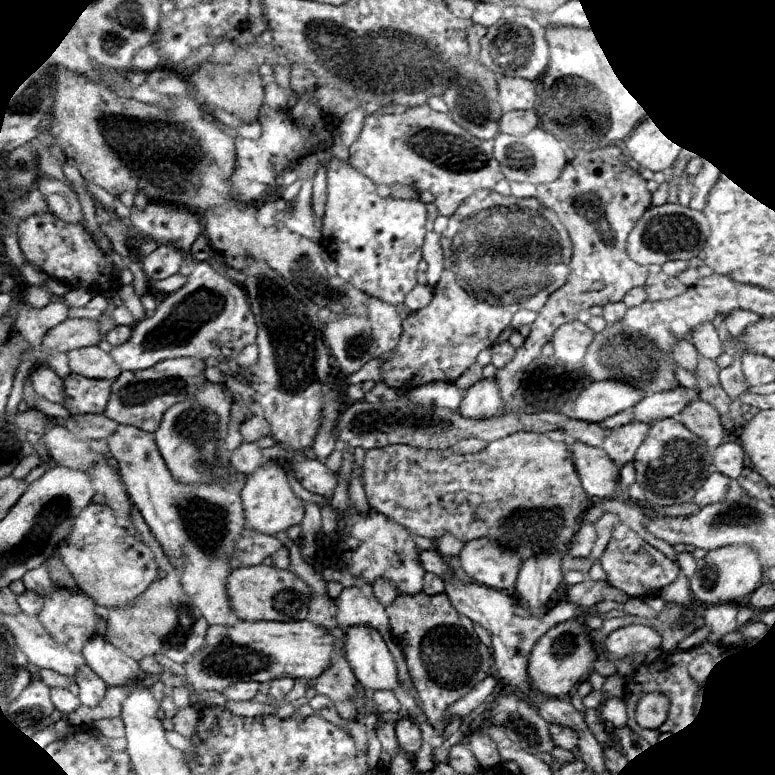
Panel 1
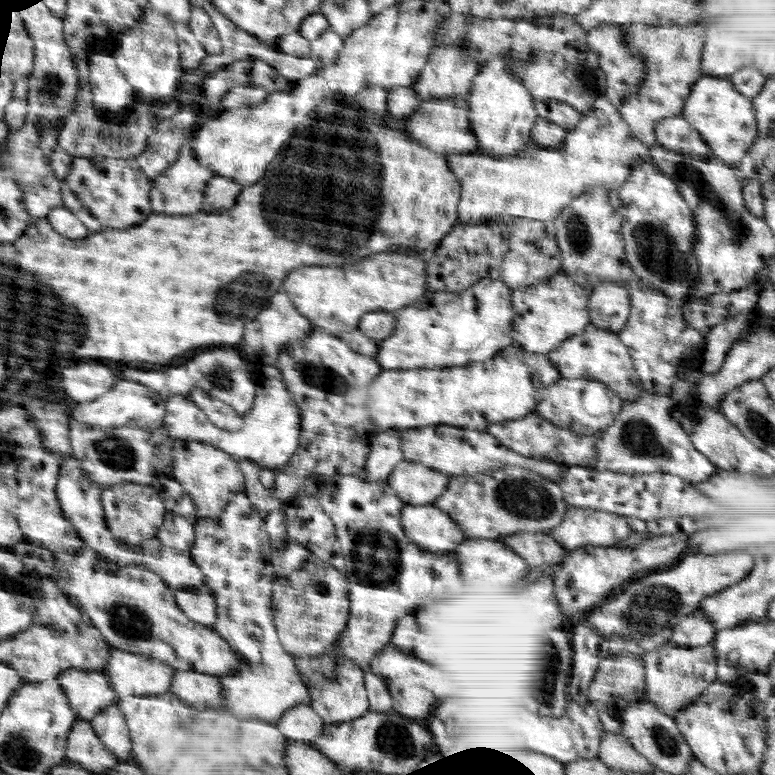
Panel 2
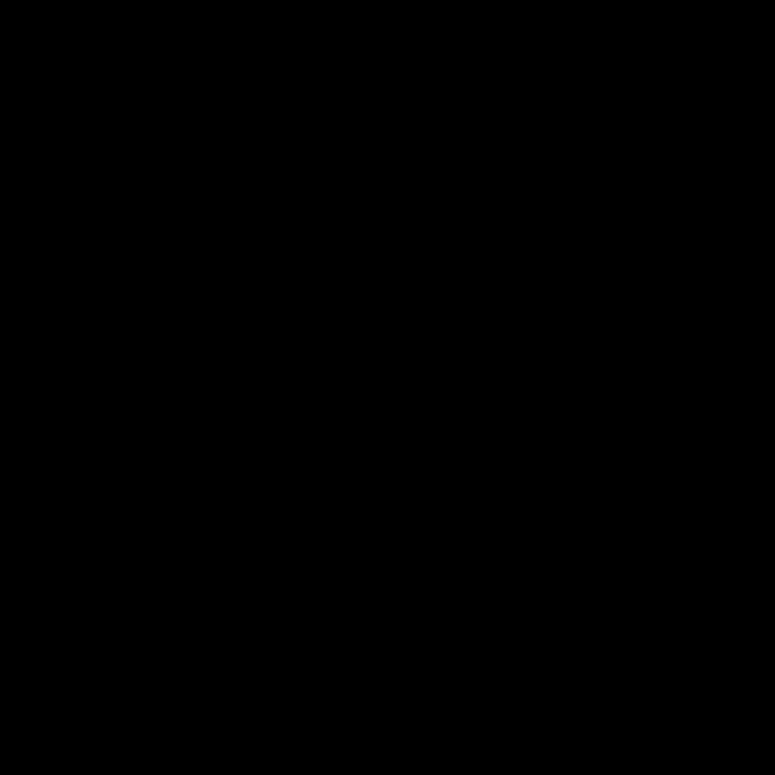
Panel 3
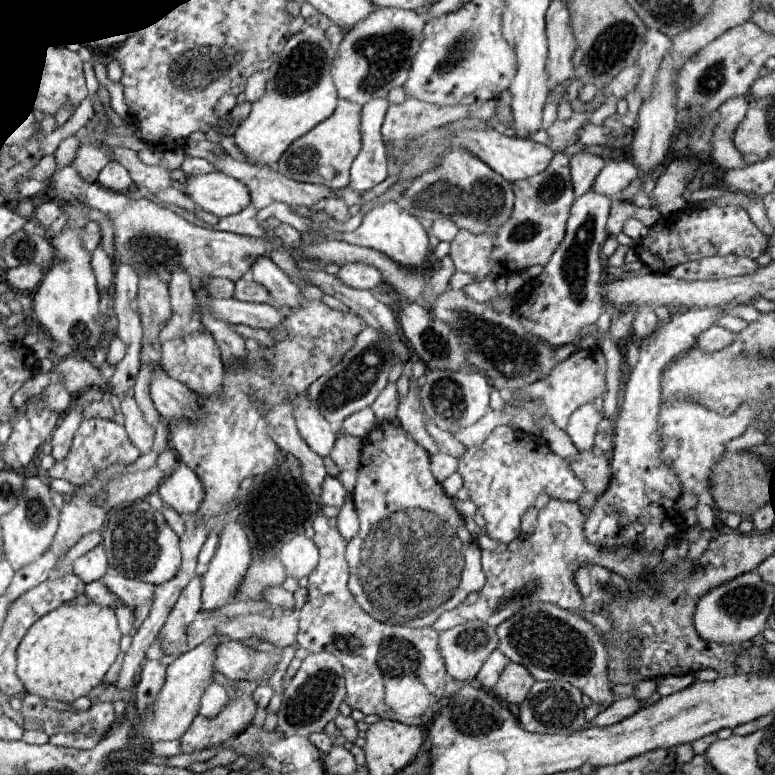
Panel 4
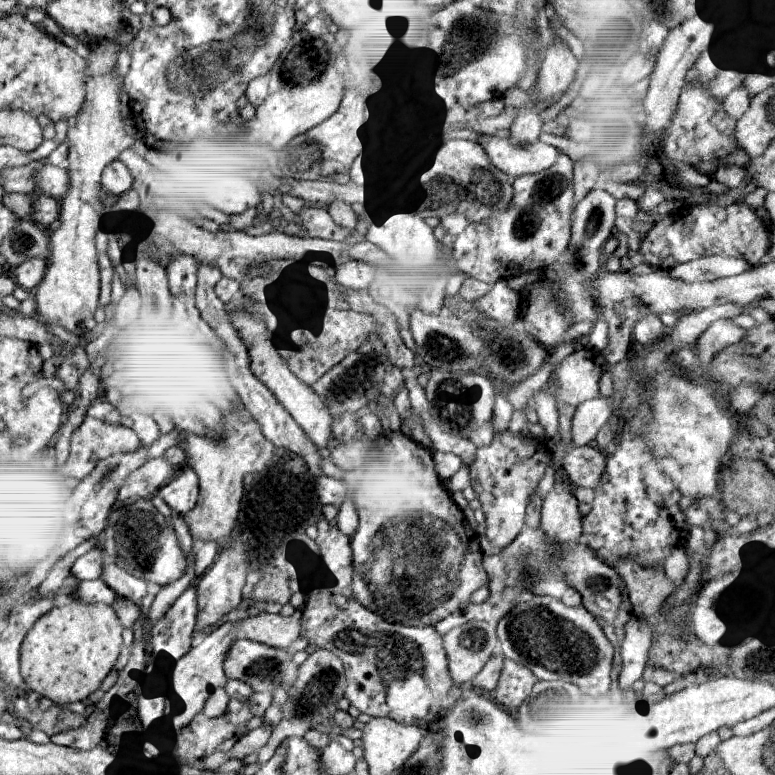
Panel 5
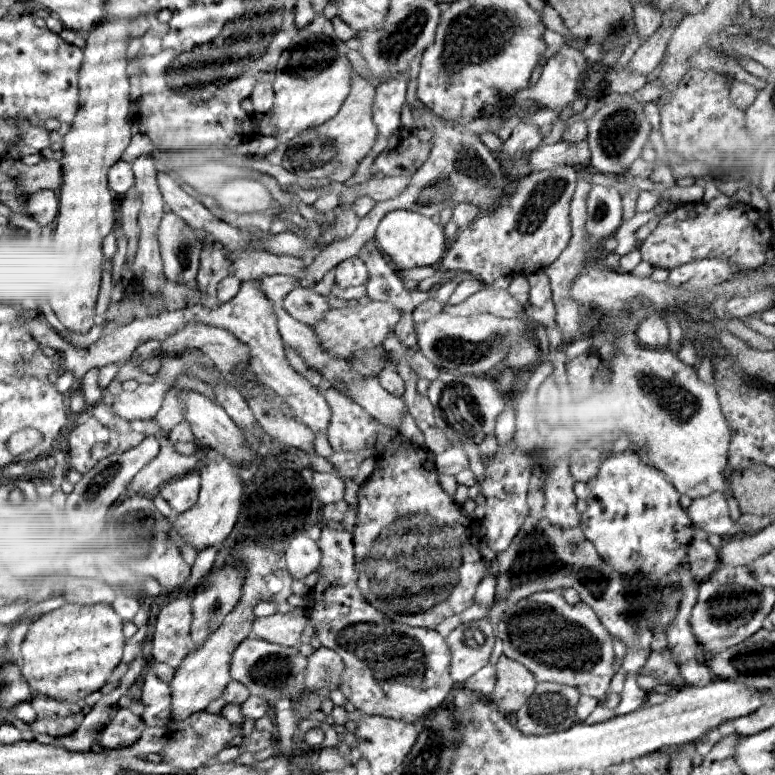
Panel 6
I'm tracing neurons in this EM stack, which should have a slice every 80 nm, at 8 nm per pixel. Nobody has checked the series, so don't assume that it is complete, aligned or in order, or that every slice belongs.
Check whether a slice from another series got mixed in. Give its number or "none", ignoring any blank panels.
2

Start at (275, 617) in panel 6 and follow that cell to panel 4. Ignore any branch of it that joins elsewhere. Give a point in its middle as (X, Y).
(271, 632)

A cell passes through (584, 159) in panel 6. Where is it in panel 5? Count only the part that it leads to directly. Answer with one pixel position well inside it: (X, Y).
(526, 160)

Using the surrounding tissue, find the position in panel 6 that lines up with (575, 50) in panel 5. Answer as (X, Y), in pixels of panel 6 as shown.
(575, 50)

